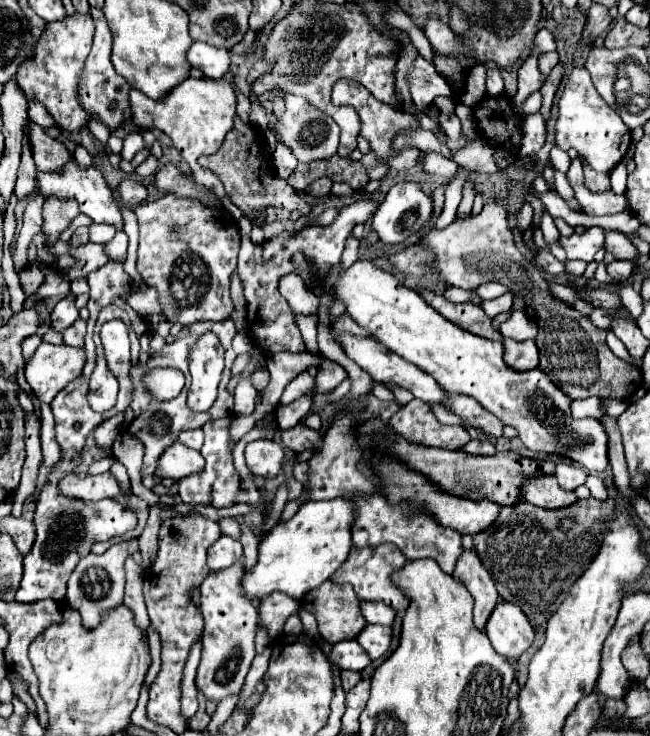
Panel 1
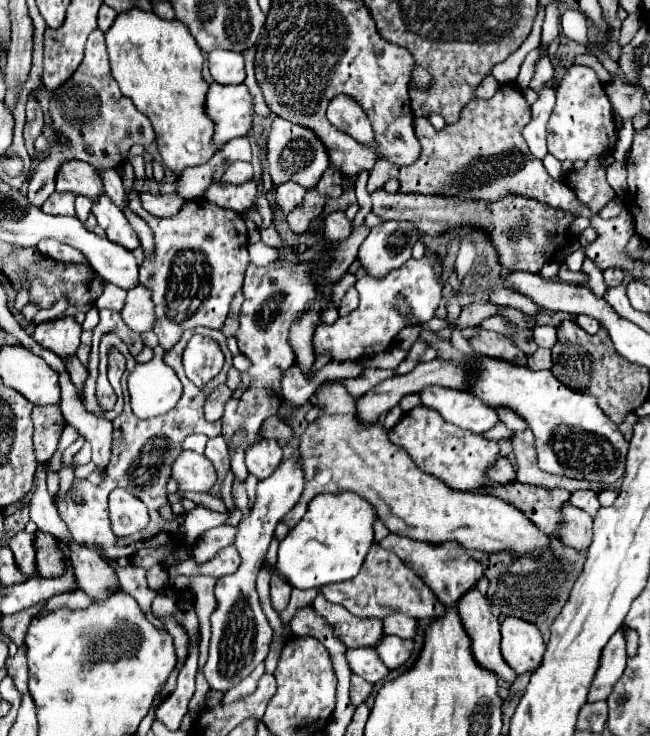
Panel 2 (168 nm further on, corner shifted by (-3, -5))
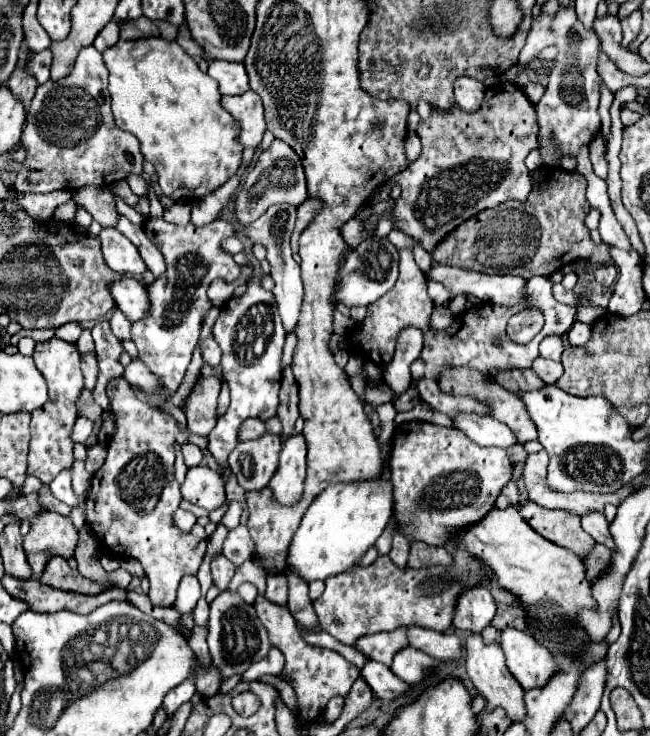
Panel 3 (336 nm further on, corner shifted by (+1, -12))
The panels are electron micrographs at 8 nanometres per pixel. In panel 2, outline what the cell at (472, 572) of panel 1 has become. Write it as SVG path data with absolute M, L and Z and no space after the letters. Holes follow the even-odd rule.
M473 587L459 599L457 609L463 627L471 637L471 649L479 665L495 671L505 681L513 681L517 673L503 661L499 653L499 619L491 613L491 601L487 595Z

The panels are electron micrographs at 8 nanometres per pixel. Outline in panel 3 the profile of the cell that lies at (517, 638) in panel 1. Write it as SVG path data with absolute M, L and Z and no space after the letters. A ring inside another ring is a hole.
M507 628L499 636L499 646L505 652L507 668L525 690L543 688L559 672L551 652L537 644L529 632Z

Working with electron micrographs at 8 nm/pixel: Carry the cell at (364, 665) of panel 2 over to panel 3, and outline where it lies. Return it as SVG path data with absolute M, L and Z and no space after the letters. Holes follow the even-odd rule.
M373 660L365 664L365 668L361 670L361 676L367 680L371 690L383 700L395 700L395 698L407 694L411 688L407 682L403 682L399 676L395 676L391 672L391 668L387 668L385 664L373 662Z

